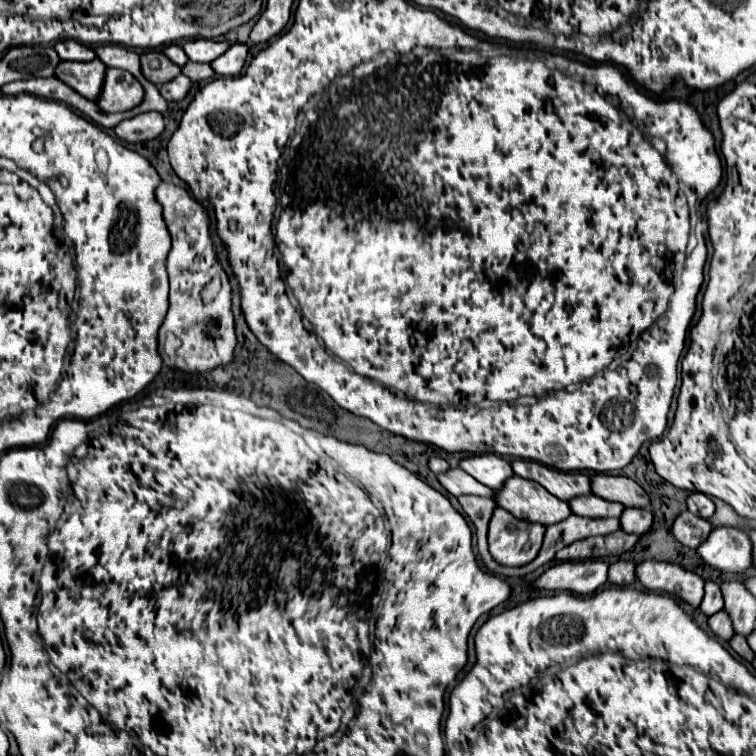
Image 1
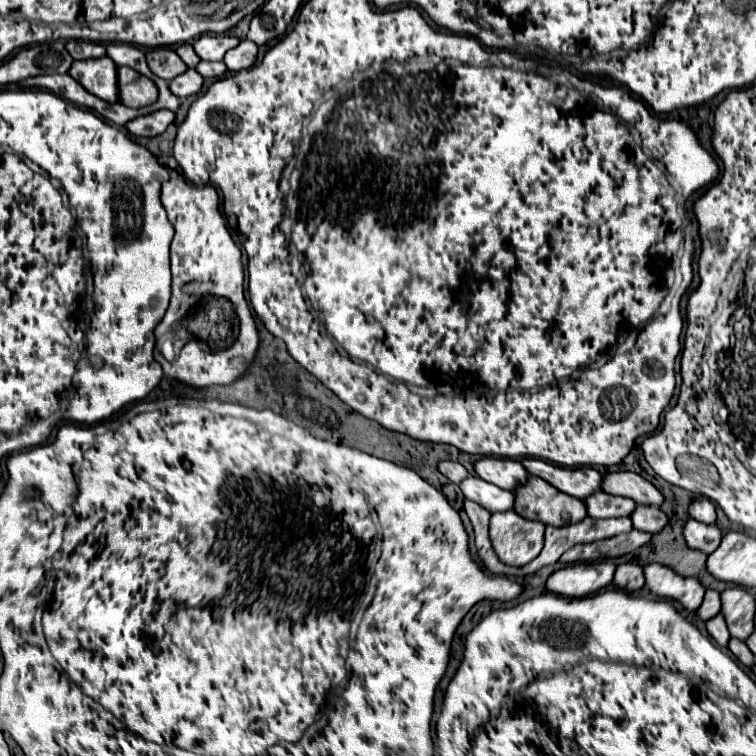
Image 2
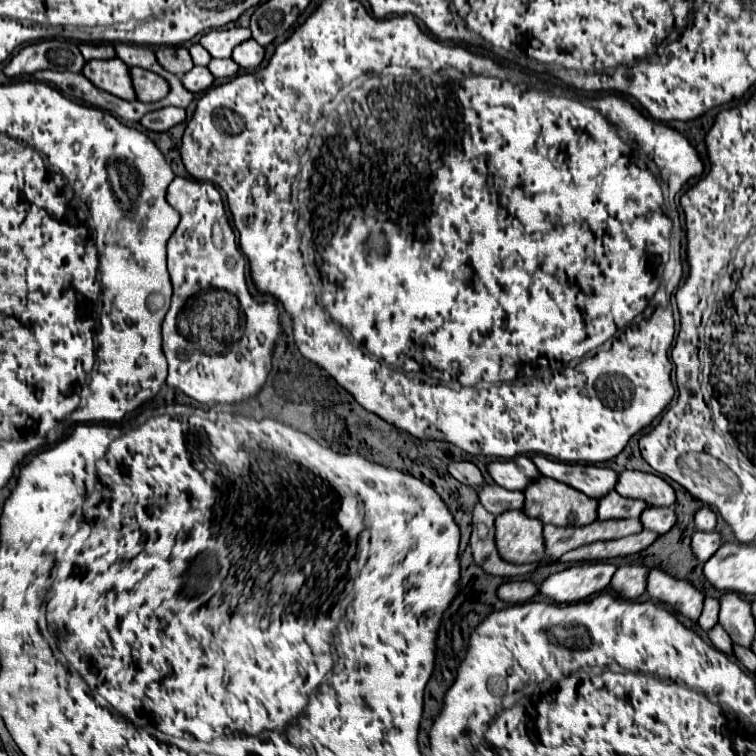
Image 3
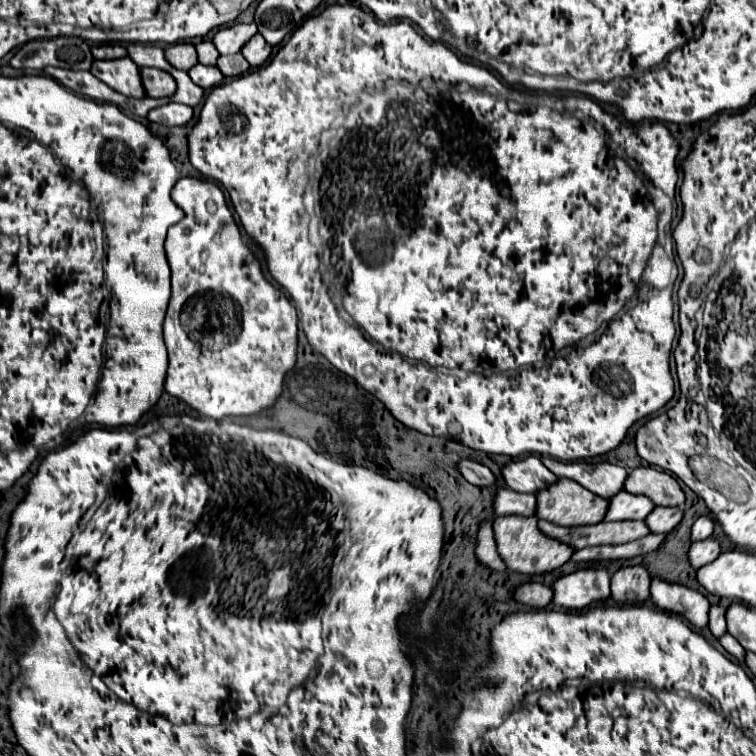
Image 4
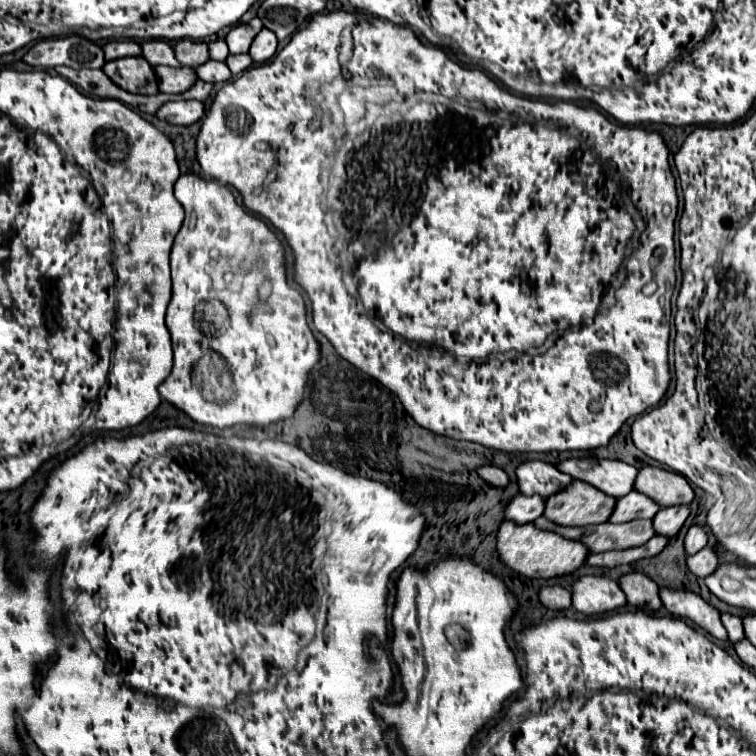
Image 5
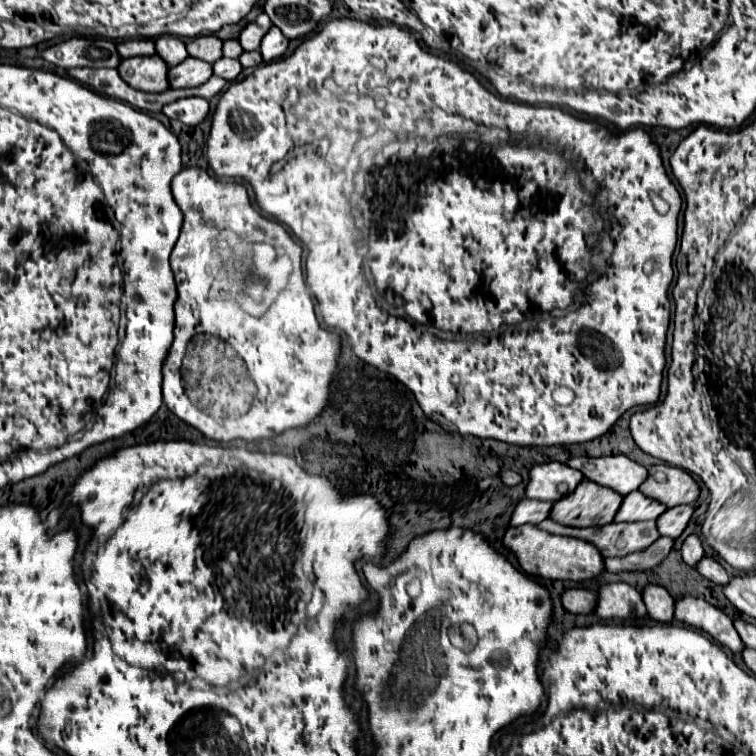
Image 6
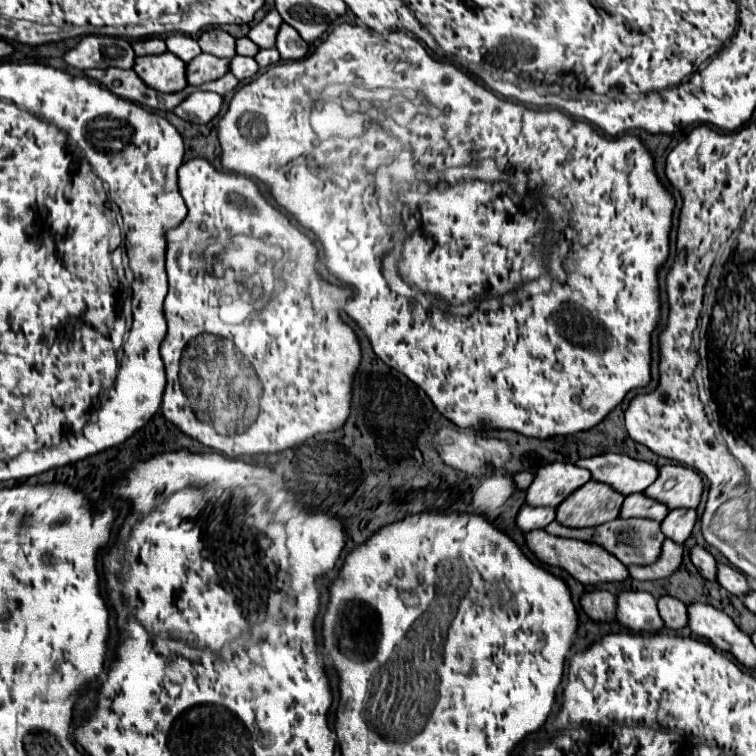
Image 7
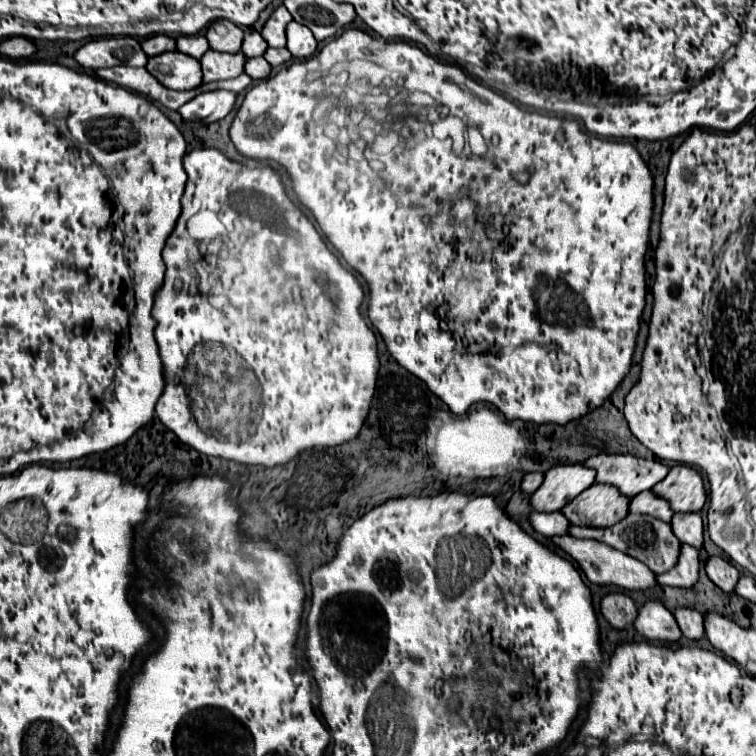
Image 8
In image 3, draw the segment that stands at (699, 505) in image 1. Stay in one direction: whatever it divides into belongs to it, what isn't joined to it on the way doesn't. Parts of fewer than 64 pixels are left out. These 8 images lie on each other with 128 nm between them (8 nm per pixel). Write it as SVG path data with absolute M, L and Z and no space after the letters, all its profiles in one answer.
M702 506L702 508L694 514L694 522L696 522L696 528L698 528L698 530L710 532L710 530L714 530L714 526L716 526L716 512L714 512L710 506Z

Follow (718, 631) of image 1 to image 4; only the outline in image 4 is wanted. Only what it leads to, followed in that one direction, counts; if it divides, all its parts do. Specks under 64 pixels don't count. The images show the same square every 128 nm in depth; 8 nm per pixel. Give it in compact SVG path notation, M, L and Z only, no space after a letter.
M730 634L720 636L720 638L718 638L718 642L722 644L722 648L724 648L728 654L732 654L734 658L738 658L740 662L744 660L744 654L746 654L746 652L744 652L744 648L742 648L742 646L738 644L738 640L734 640Z

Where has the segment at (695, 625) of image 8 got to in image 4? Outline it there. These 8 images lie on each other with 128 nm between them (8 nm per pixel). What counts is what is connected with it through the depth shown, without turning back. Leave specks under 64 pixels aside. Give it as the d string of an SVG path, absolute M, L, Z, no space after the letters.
M626 566L612 576L612 600L618 604L642 604L650 598L650 574L644 566Z

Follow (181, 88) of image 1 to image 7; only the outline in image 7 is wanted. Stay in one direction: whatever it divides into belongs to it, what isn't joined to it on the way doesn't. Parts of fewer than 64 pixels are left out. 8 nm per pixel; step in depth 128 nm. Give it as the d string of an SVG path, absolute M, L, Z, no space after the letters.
M234 56L228 68L230 68L230 74L234 74L240 82L252 78L258 72L258 64L254 62L254 58L248 58L248 56Z

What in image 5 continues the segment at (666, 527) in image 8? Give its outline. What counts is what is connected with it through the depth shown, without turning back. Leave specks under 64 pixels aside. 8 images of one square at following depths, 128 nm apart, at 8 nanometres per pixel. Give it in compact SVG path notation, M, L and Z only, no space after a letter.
M544 516L534 522L542 530L556 532L568 540L582 542L590 552L608 552L608 550L626 550L638 544L646 544L656 532L652 528L652 520L632 520L624 524L602 522L594 526L580 526L580 528L566 528L558 526Z

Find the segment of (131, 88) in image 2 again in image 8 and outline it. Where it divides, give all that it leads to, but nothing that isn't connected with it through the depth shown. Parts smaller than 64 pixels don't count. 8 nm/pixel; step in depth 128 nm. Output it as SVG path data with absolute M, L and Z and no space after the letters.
M208 50L202 58L202 82L214 82L214 80L228 80L238 74L242 74L242 64L246 58L242 52L226 54L226 52L214 52Z

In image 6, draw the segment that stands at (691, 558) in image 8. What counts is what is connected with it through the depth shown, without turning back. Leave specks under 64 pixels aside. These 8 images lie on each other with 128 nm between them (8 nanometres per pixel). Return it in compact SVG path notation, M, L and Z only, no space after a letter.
M658 538L652 546L632 552L622 558L604 558L604 568L608 572L624 572L624 570L650 570L664 560L672 548L674 540L672 538Z

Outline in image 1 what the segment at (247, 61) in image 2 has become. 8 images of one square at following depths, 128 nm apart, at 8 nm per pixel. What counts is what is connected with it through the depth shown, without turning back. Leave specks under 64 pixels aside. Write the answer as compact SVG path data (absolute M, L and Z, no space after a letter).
M232 44L222 56L218 56L214 62L210 62L210 66L214 68L216 76L240 74L240 70L246 62L246 54L248 54L246 44Z

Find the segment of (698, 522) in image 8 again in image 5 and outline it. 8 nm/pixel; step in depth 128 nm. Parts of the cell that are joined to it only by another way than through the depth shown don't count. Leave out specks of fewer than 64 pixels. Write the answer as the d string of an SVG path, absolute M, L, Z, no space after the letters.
M670 506L670 508L660 508L658 514L652 518L652 524L654 524L654 530L656 534L662 534L662 536L674 536L682 524L686 522L690 514L690 508L688 506Z

